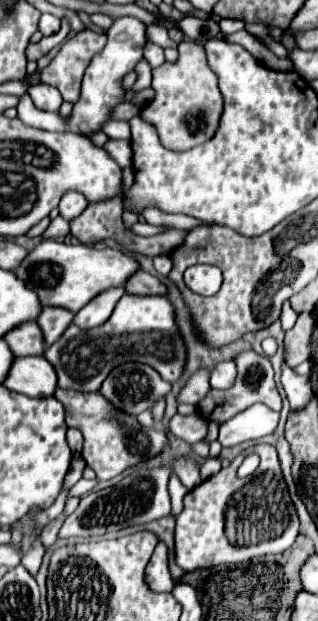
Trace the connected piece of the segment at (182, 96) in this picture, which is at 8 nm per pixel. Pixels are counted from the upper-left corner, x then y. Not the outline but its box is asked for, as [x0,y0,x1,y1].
[141,41,223,151]

